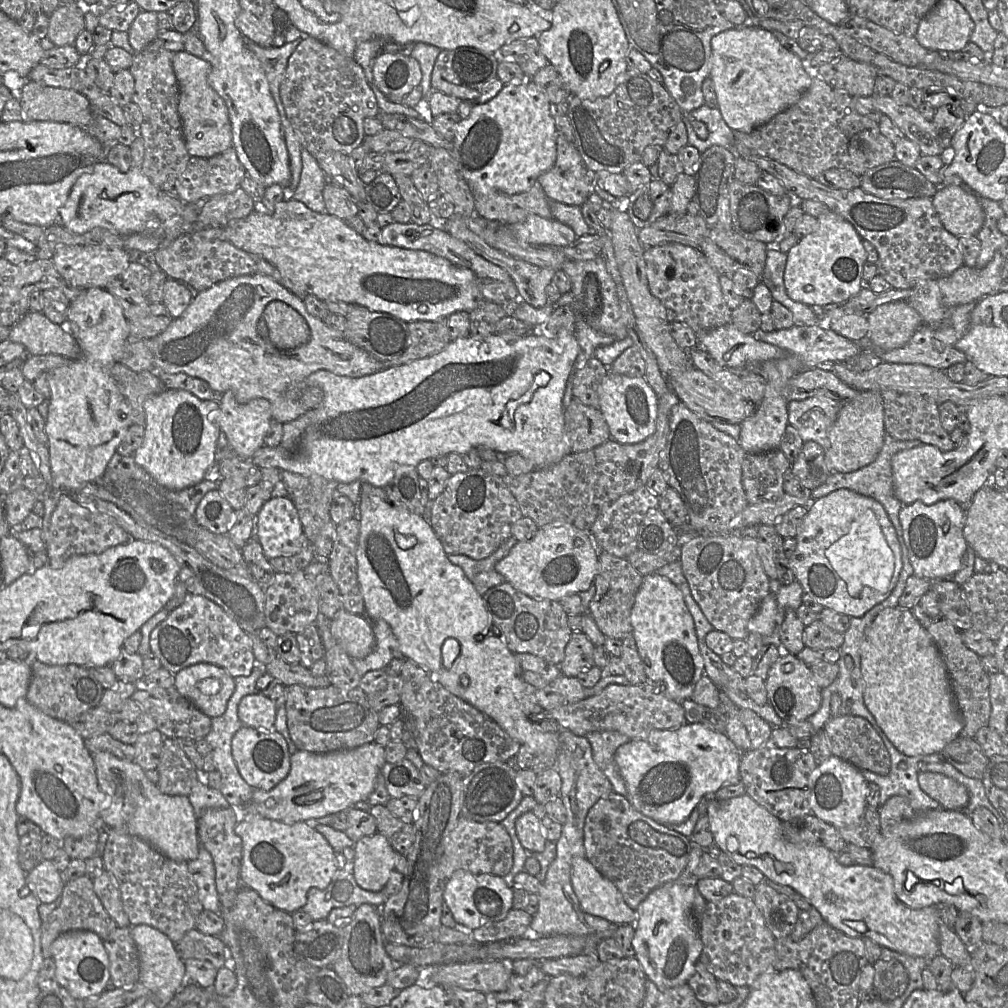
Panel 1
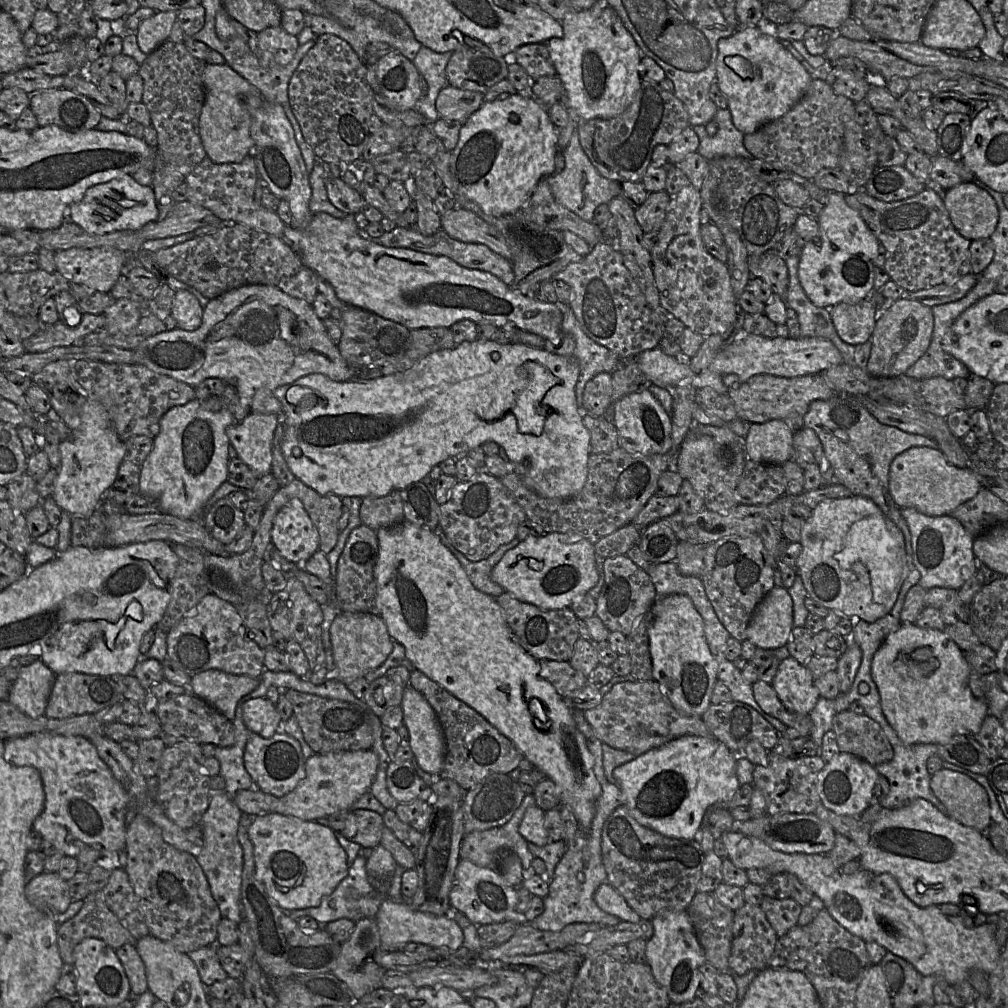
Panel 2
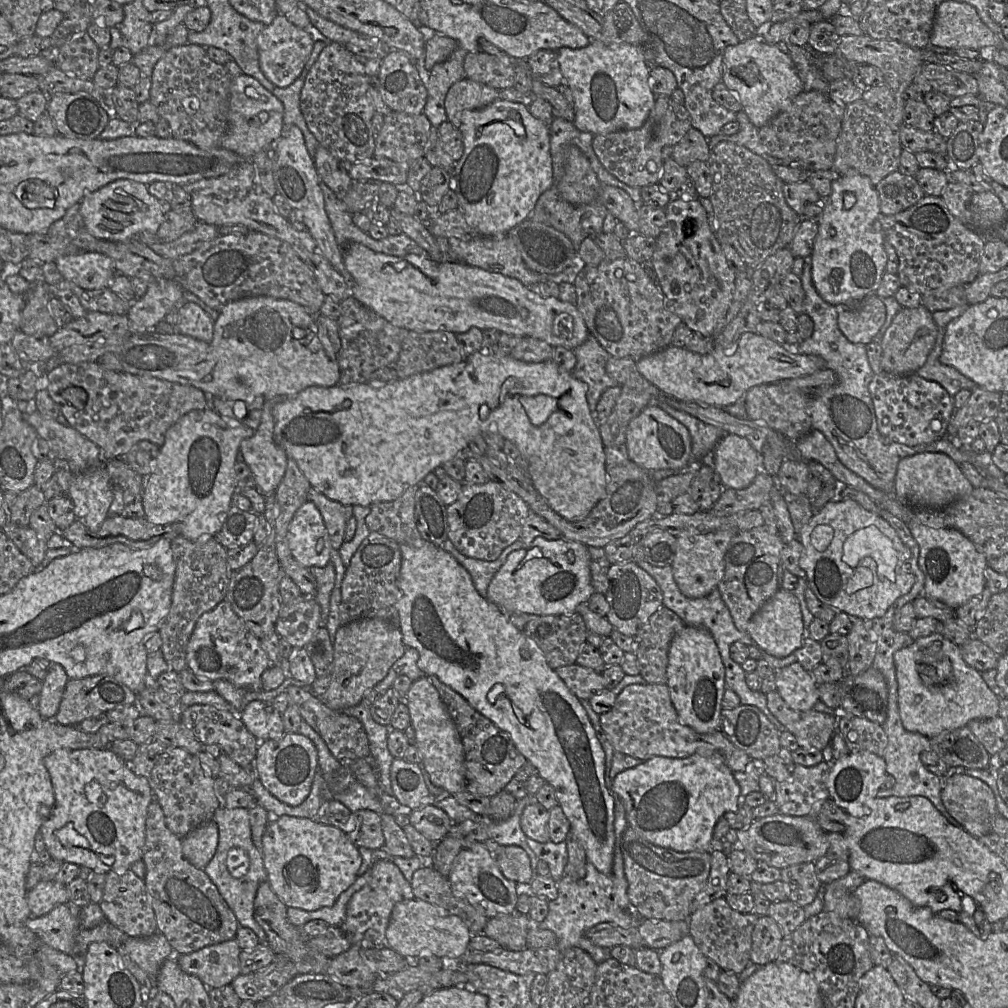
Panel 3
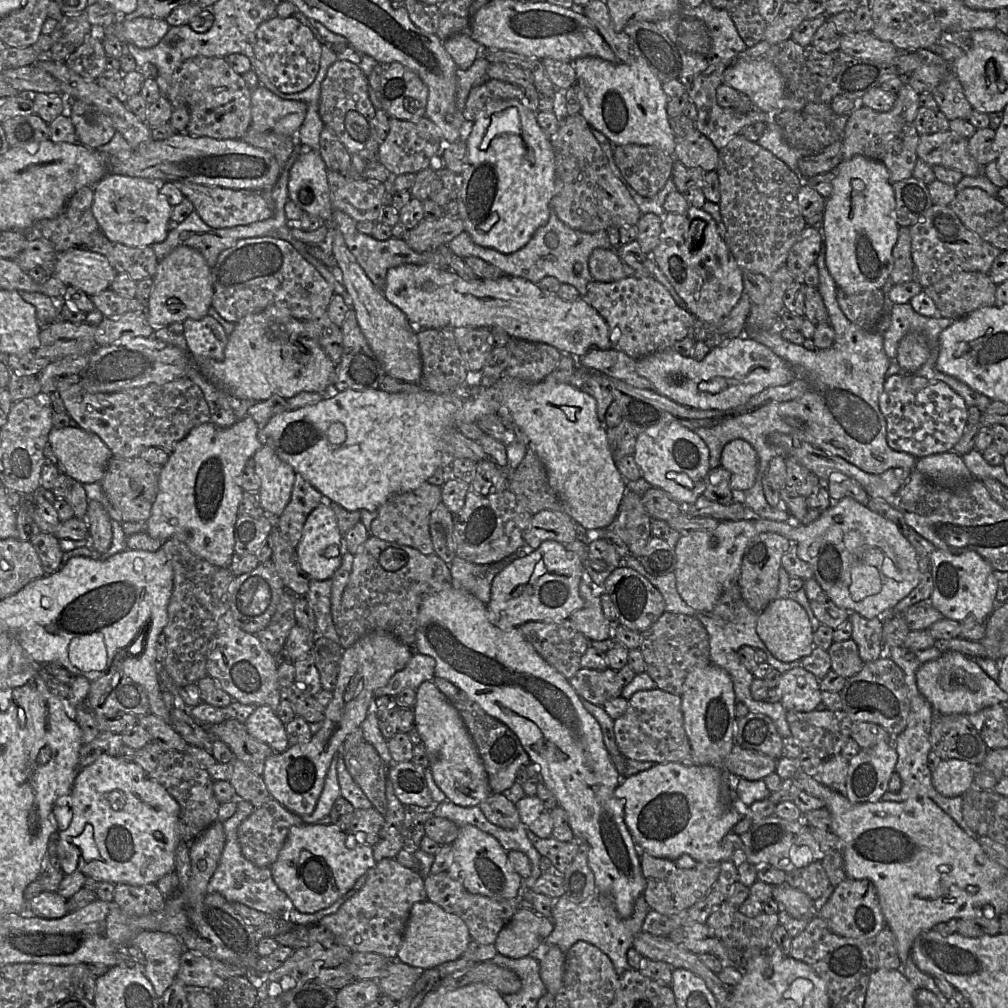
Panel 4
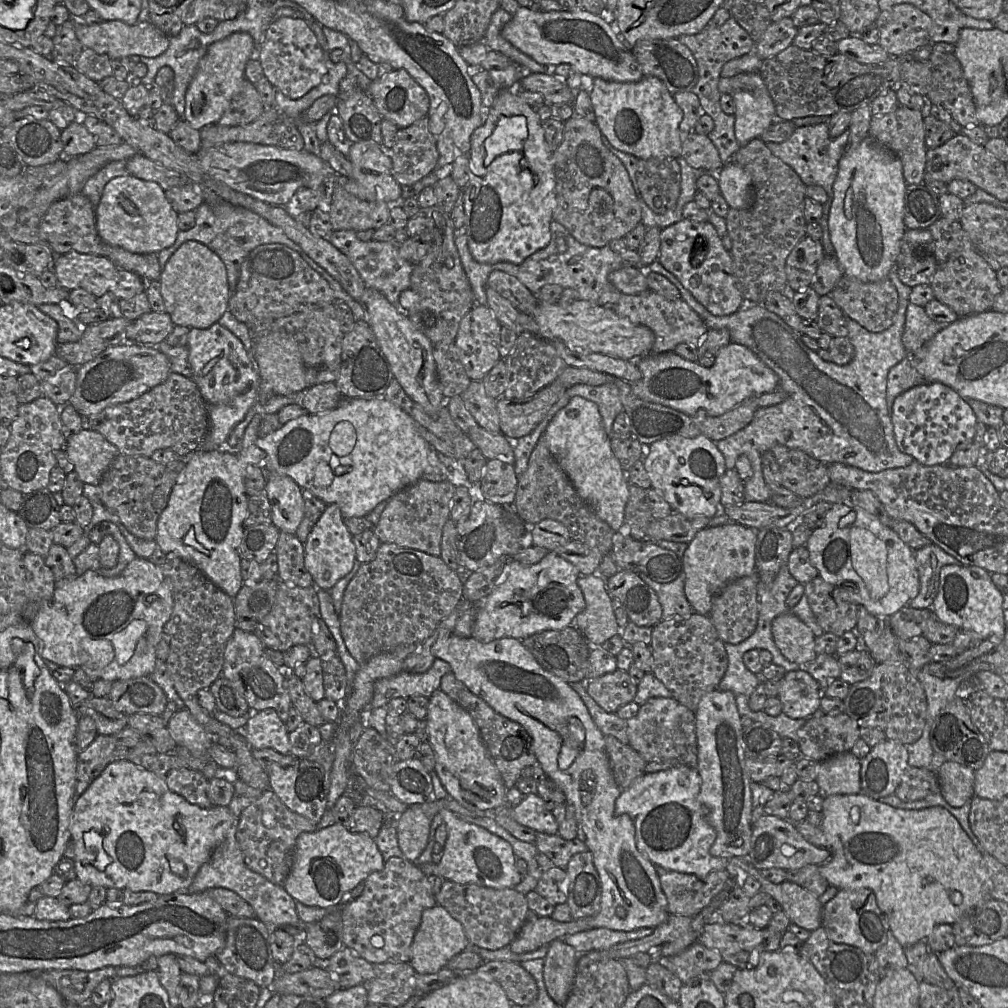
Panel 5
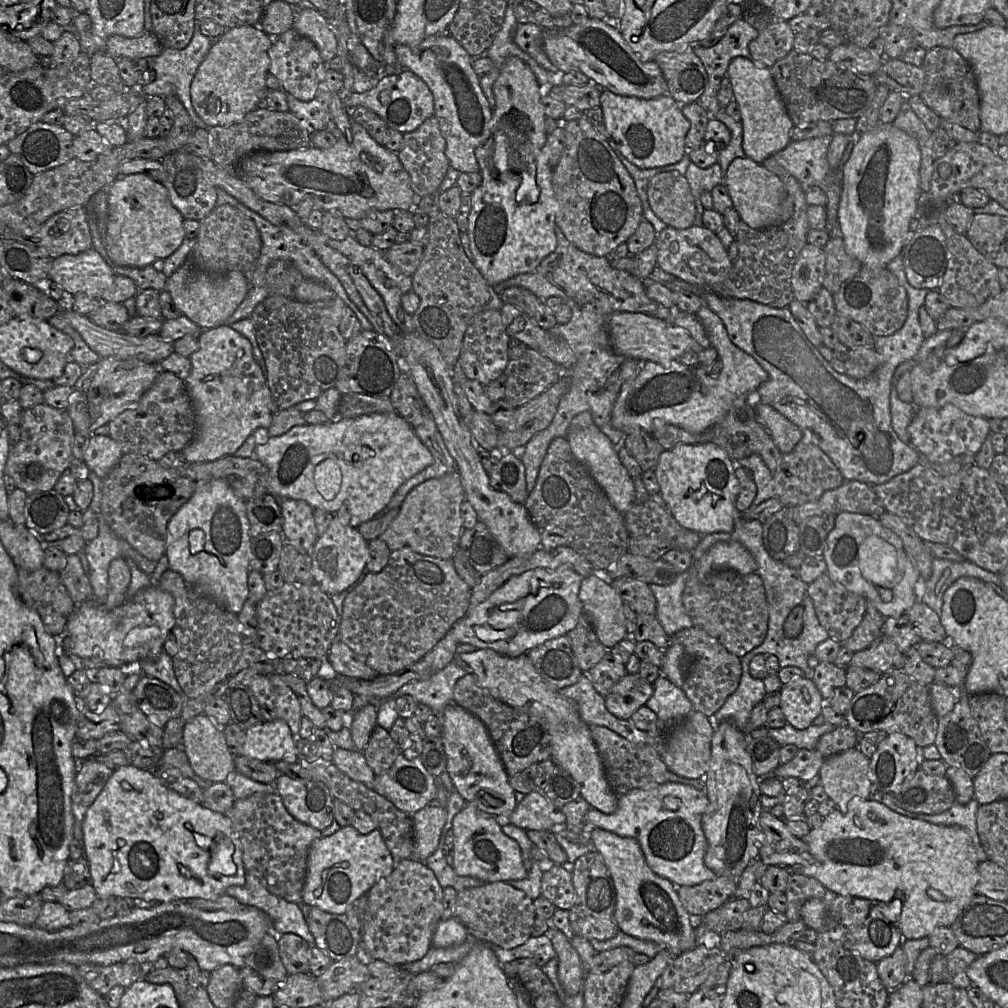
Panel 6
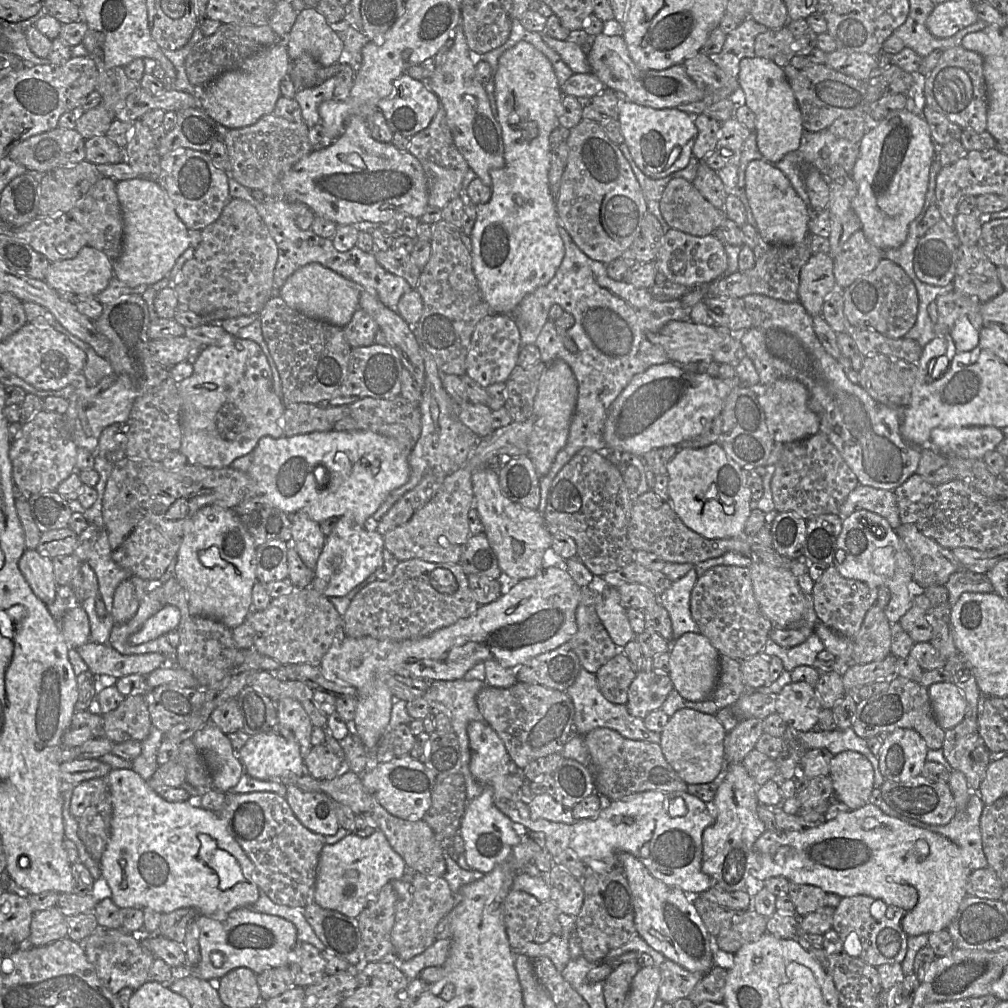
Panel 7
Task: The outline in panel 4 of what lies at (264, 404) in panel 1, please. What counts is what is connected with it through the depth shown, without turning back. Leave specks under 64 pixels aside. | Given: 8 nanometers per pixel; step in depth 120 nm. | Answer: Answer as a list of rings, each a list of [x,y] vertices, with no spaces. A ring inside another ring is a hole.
[[[267,444],[255,452],[251,461],[260,480],[258,495],[261,506],[267,515],[276,519],[290,500],[296,473]]]

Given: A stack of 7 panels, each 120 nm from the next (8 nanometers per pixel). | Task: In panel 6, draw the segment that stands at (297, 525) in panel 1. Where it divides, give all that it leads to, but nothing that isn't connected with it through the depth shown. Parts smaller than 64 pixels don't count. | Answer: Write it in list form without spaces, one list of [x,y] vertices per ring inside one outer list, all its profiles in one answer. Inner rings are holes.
[[[334,514],[327,530],[318,537],[311,554],[311,573],[315,583],[328,595],[339,594],[352,585],[366,568],[369,559],[368,541],[357,528],[348,524],[348,518]]]

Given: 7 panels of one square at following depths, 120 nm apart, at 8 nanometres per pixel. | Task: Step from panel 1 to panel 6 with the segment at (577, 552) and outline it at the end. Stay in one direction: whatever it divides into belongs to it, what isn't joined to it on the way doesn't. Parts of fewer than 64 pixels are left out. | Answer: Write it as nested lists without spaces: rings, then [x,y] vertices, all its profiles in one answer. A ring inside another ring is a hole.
[[[560,565],[556,569],[535,568],[512,576],[493,592],[490,597],[475,608],[469,608],[466,615],[451,627],[458,643],[471,644],[477,649],[492,649],[509,657],[526,655],[532,648],[548,640],[567,635],[575,628],[583,613],[579,590],[582,577],[570,566]]]

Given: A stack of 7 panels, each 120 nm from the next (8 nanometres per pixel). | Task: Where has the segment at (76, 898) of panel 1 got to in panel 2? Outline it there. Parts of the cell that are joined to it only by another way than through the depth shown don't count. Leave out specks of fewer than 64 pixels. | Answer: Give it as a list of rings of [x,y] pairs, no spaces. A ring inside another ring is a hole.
[[[102,891],[90,892],[83,901],[79,912],[71,919],[59,924],[57,928],[58,948],[64,963],[73,964],[73,950],[85,938],[98,938],[114,950],[124,944],[135,945],[136,939],[108,908]]]

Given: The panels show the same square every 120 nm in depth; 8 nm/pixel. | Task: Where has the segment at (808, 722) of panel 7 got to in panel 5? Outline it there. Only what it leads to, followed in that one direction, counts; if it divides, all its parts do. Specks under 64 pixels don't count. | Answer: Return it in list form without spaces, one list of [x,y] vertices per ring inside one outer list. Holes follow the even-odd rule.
[[[805,670],[787,672],[779,692],[782,712],[792,719],[807,719],[820,709],[823,691]]]

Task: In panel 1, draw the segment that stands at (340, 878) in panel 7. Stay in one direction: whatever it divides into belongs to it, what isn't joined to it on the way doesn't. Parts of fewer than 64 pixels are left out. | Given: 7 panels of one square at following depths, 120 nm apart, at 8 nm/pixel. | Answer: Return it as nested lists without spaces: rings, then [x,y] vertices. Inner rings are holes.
[[[250,803],[239,806],[246,812],[235,826],[242,840],[241,881],[276,908],[290,914],[298,911],[306,904],[311,888],[323,890],[332,881],[338,870],[335,850],[306,821],[286,824],[263,817]]]

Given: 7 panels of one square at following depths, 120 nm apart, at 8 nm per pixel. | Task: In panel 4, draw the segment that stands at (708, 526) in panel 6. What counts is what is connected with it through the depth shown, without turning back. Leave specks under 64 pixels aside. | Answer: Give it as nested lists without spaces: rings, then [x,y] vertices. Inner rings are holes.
[[[674,421],[659,431],[640,433],[632,454],[642,477],[652,487],[664,490],[678,504],[694,503],[702,496],[709,466],[709,449],[695,431]]]

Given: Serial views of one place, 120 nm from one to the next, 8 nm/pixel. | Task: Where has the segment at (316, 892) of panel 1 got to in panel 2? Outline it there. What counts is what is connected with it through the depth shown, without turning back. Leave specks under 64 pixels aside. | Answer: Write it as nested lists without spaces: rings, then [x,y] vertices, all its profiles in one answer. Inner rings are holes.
[[[361,847],[358,856],[349,866],[348,875],[339,883],[337,888],[330,895],[326,896],[321,901],[319,906],[303,909],[284,909],[284,912],[296,921],[303,916],[311,916],[316,919],[319,924],[325,925],[340,918],[348,918],[354,922],[357,922],[362,918],[374,918],[376,917],[380,905],[386,899],[404,902],[403,899],[405,897],[401,893],[401,881],[402,875],[406,869],[400,865],[396,867],[392,876],[392,884],[391,880],[370,879],[369,881],[366,871],[366,861],[371,849],[372,848]]]

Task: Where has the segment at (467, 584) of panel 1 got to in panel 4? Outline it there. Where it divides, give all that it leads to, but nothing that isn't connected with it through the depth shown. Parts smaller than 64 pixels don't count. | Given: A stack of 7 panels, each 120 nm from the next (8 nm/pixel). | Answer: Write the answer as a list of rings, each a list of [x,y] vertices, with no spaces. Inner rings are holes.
[[[457,586],[431,594],[422,601],[412,652],[432,657],[435,660],[435,677],[444,678],[457,686],[488,715],[500,720],[517,735],[530,761],[540,767],[542,781],[555,795],[558,806],[567,813],[574,838],[587,848],[596,893],[607,896],[621,918],[630,917],[635,901],[645,889],[640,866],[643,851],[638,848],[626,826],[624,800],[614,795],[622,776],[605,747],[600,725],[584,708],[569,680],[536,652],[517,627],[500,628],[494,625],[487,605]]]

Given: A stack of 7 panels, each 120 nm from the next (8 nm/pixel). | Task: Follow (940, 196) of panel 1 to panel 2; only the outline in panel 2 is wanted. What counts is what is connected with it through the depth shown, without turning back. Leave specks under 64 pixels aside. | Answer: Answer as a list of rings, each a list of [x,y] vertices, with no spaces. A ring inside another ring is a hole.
[[[962,182],[945,190],[942,198],[951,223],[961,236],[973,241],[992,235],[999,220],[999,211],[987,191]]]

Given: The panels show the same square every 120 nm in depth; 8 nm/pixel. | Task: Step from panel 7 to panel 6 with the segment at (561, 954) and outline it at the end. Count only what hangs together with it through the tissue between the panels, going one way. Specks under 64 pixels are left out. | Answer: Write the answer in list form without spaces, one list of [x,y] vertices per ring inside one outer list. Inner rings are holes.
[[[549,935],[530,937],[521,946],[509,950],[498,946],[491,947],[500,964],[506,964],[519,958],[529,958],[534,960],[536,965],[542,967],[549,960],[556,958],[556,952]]]

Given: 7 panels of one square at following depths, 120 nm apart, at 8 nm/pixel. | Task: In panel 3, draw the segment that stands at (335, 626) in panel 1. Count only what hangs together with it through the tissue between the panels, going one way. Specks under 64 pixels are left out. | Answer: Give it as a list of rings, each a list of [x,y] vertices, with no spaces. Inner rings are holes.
[[[380,618],[358,619],[341,626],[335,634],[333,647],[330,686],[319,697],[328,708],[336,711],[362,702],[365,693],[386,677],[406,649],[400,629]]]

